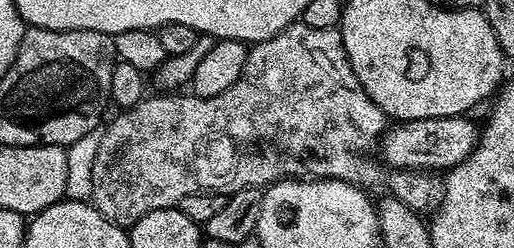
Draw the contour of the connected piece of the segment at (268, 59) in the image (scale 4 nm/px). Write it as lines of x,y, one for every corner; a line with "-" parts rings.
299,20
281,30
276,36
272,36
263,42
253,43
246,51
246,63
244,64
244,72
240,72
240,80
236,80
236,84
232,84
232,88
228,88
228,92
220,92
220,96
212,96
211,98
187,96
187,98
181,98
183,95
178,92
162,92
157,96
159,98
147,96
135,106
118,112
114,119
111,117
105,123
102,130
100,152
96,152
96,164
92,164
92,205
105,218
112,220
112,224
117,226
132,227
136,224
136,220
140,220
140,216
148,216
150,210
168,210
177,207
178,202
184,200
184,196
192,196
196,192
211,190
217,194
229,196
244,188
252,188
253,186
265,188
273,182
279,182
282,178
335,178
363,188
382,186
386,182
385,193
389,197
398,198
404,204
408,204
408,208
419,212
437,210
444,197
444,182
441,177
430,172
412,170
390,170
388,173
387,167
377,157
374,159
362,154
362,150
368,149
373,142
375,145
386,133
388,119
385,112
364,92
360,80
356,80
356,76
350,67
350,57
346,55
346,49
342,43
342,35
337,29
308,28
308,24

